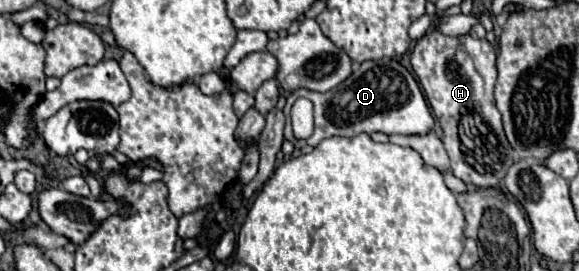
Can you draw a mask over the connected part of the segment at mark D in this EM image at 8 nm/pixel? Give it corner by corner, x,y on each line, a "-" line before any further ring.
385,58
385,60
369,60
355,68
353,76
345,80
345,84
339,84
337,88
319,94
319,92
309,92
299,88
297,92
291,92
287,96
287,104
283,108
287,116
287,126
285,126
285,138
295,146
301,148
301,142
293,138
291,134
291,120
289,120
289,110
297,98
309,98
315,106
315,132
311,138
305,140
305,144
317,146
321,140
331,138
331,136
357,136
361,132
373,134
373,132
383,132
383,134
401,134
401,136
413,136
413,134
429,134
433,132
435,120
431,116
431,110
419,90
417,80
413,74
403,68
397,60

